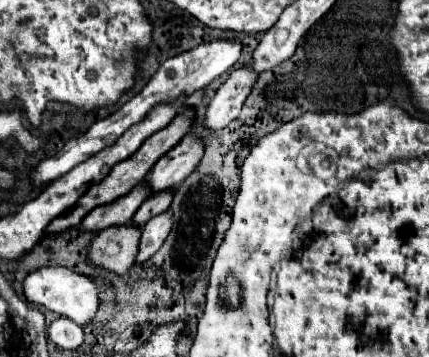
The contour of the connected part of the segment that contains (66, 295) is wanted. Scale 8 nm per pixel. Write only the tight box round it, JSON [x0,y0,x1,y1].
[23,268,99,324]

